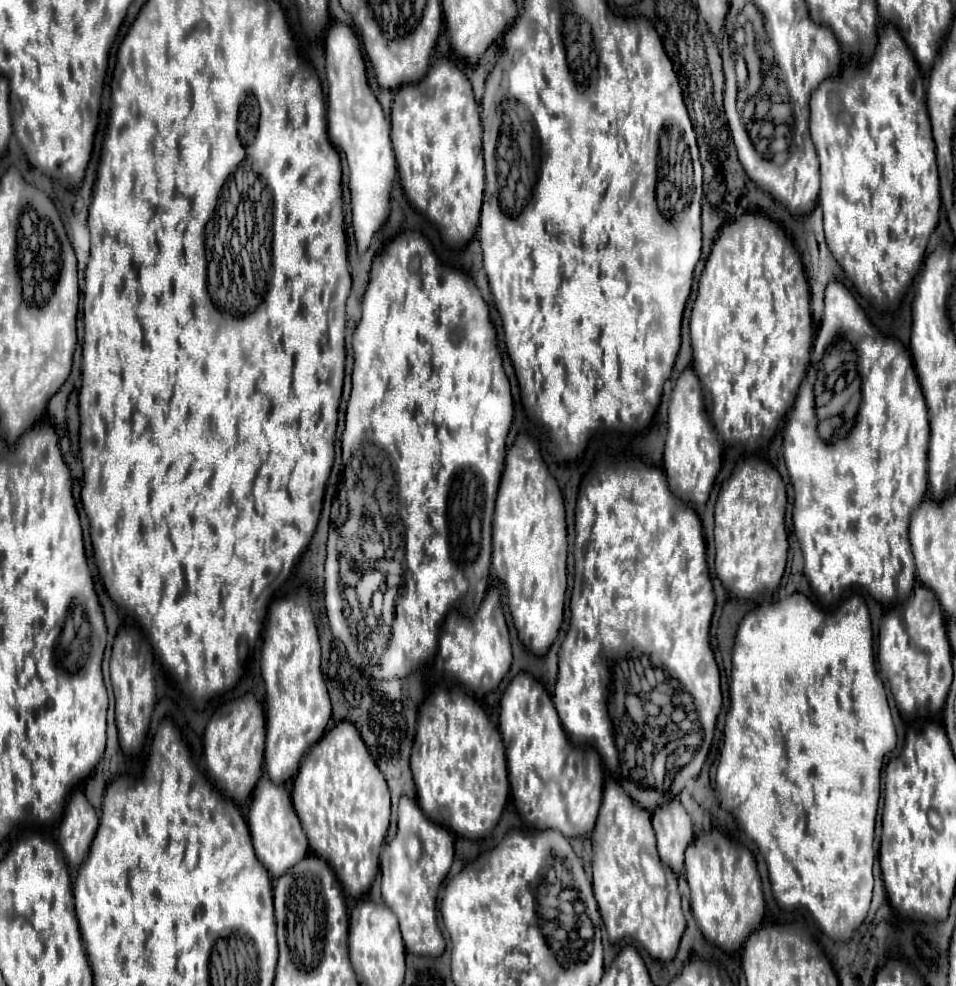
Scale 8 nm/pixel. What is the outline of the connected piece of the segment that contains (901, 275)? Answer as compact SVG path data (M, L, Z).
M892 26L880 28L878 34L880 42L876 46L876 54L872 56L872 62L868 62L868 66L864 66L864 70L856 70L856 66L848 64L844 66L842 74L836 80L826 80L820 84L820 88L812 94L810 100L810 132L812 132L812 140L818 152L818 160L820 160L820 176L822 176L822 184L820 184L820 208L824 212L824 232L826 232L826 244L828 250L832 252L834 260L842 266L844 274L852 280L854 288L858 290L860 296L876 302L876 304L888 304L890 308L898 308L910 282L914 280L914 276L918 274L922 262L924 262L924 250L928 244L930 234L934 232L938 218L940 218L940 186L938 186L938 168L936 168L936 152L934 152L934 140L932 140L932 126L930 126L930 118L928 118L928 110L926 110L926 94L924 94L924 78L920 74L920 68L916 66L916 60L912 58L912 52L908 50L908 46L904 46L904 42L900 42L900 34L896 34L896 30L892 30Z

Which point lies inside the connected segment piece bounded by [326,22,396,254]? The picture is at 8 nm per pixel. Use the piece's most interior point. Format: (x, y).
(356, 123)

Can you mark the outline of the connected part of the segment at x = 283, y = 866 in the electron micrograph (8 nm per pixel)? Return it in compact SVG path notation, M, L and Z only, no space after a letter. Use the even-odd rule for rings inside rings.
M264 776L260 778L252 794L252 802L248 810L248 828L250 828L256 856L268 868L274 880L278 880L284 872L294 868L308 854L308 840L300 826L300 820L296 818L296 812L292 810L292 800L288 790L284 786L272 786L272 782L268 782L268 778Z

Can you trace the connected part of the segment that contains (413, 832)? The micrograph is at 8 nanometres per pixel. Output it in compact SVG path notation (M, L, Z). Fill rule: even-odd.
M402 796L398 804L398 834L388 842L380 856L382 900L396 914L406 950L416 956L440 956L446 948L436 920L436 898L440 884L450 872L454 860L454 836L440 830L418 808L416 800Z

